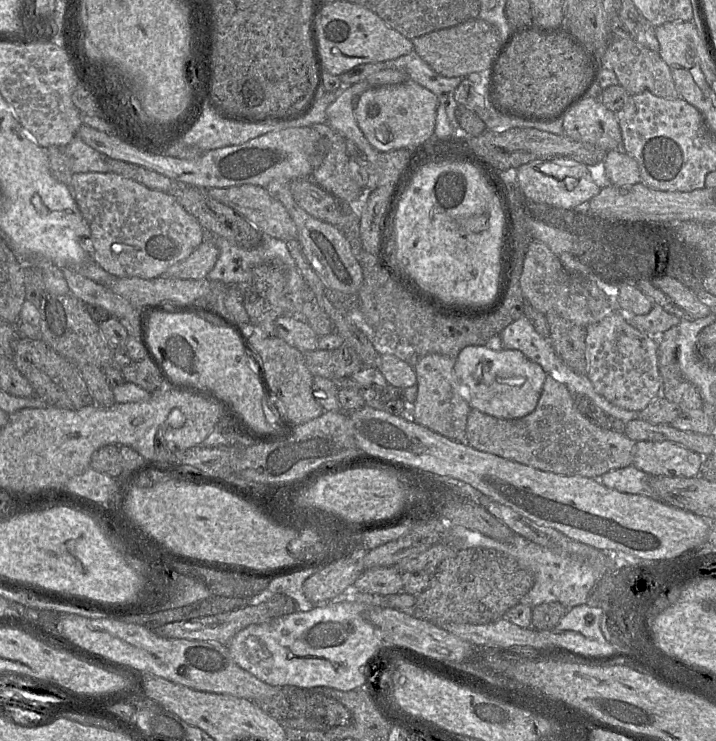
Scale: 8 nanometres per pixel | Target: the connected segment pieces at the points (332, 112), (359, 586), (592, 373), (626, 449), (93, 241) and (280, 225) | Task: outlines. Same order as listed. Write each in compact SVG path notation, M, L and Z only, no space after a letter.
M362 80L351 86L345 86L337 94L336 100L327 108L327 124L338 134L346 139L347 142L352 142L364 156L376 156L376 151L358 126L355 118L355 107L358 103L359 97L363 92L368 90L370 85L367 80Z
M373 567L366 569L354 583L357 591L382 596L403 591L401 571L397 567Z
M621 311L585 328L587 376L599 394L613 404L635 412L642 411L661 395L662 377L655 336L638 330Z
M547 376L533 412L518 419L500 419L472 409L468 415L466 443L471 447L546 472L599 478L632 464L635 442L624 434L602 428L583 416L566 385Z
M113 172L74 173L69 185L78 208L89 224L89 257L113 277L153 279L187 258L205 240L205 231L173 194L150 189Z
M244 184L205 190L210 197L232 208L263 234L286 242L297 239L297 228L288 211L264 187Z

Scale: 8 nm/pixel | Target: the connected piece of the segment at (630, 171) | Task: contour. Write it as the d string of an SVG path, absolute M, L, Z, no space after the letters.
M623 149L608 151L603 163L606 175L613 185L622 187L641 182L637 161Z

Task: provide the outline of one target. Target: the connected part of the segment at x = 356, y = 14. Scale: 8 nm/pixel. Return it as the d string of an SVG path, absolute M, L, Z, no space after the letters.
M348 1L321 5L317 19L317 36L325 72L341 75L358 65L384 62L414 50L412 41L389 27L373 11Z

